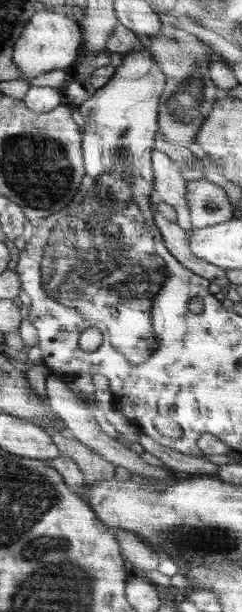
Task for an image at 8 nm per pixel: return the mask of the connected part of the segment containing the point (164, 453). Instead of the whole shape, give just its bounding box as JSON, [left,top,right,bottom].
[136,428,219,475]

